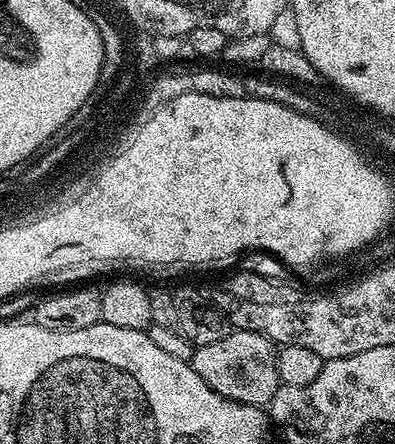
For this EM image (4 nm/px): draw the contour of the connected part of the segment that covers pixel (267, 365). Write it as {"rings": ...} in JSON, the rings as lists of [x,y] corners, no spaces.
{"rings":[[[251,327],[233,328],[218,343],[206,343],[193,348],[191,367],[215,393],[222,395],[228,401],[237,401],[243,405],[271,406],[274,395],[280,389],[280,376],[276,366],[277,346],[268,337],[263,337]]]}

